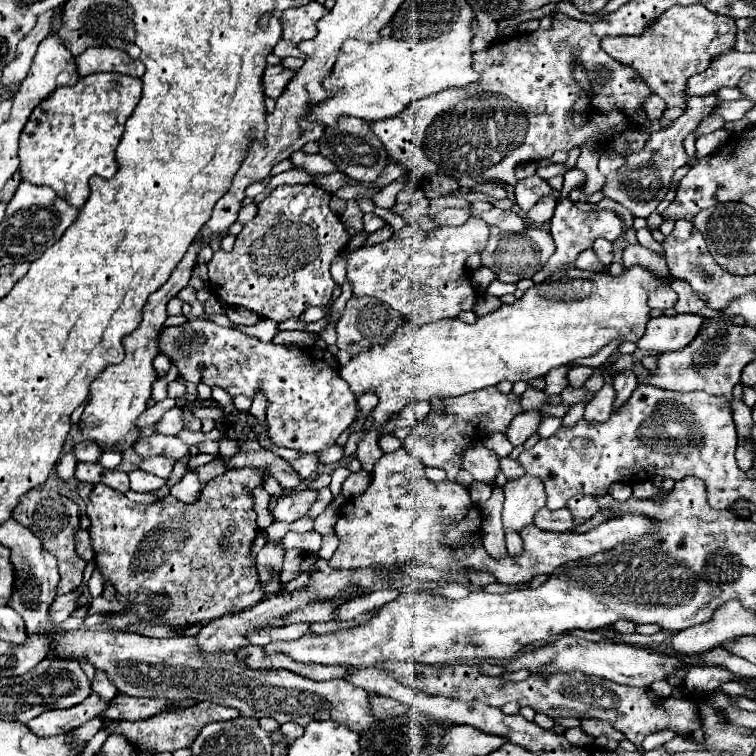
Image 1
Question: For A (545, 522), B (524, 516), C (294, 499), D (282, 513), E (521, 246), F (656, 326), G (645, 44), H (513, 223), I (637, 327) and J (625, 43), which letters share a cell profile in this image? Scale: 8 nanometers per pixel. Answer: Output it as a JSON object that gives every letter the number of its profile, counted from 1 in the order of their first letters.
{"A":1,"B":2,"C":3,"D":3,"E":4,"F":5,"G":6,"H":7,"I":8,"J":6}

